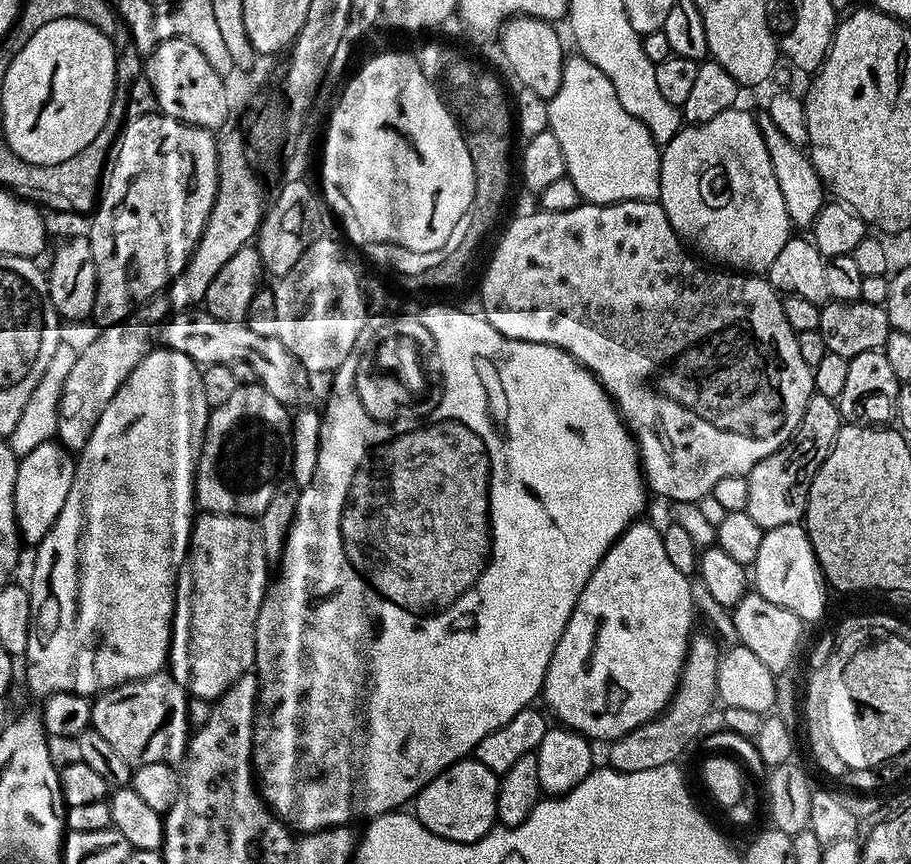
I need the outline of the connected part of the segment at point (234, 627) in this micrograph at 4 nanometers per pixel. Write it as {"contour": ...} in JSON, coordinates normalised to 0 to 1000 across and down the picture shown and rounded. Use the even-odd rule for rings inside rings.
{"contour":[[[224,593],[214,598],[211,608],[211,622],[206,628],[206,645],[200,650],[198,663],[193,670],[193,696],[191,697],[191,711],[189,712],[189,742],[184,749],[184,763],[182,765],[189,784],[200,793],[207,807],[216,806],[229,813],[238,810],[245,801],[252,799],[252,794],[257,794],[257,789],[261,789],[261,785],[266,785],[266,780],[278,777],[281,767],[281,721],[283,720],[283,706],[288,706],[288,697],[294,685],[294,677],[296,675],[294,656],[296,656],[296,649],[292,641],[292,632],[288,627],[288,613],[284,605],[278,598],[239,595],[238,593]]]}

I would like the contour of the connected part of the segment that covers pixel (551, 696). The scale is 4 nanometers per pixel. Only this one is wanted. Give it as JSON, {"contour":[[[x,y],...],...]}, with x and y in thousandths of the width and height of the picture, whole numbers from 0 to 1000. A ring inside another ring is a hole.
{"contour":[[[696,604],[672,628],[670,637],[661,646],[661,650],[648,664],[648,674],[634,688],[634,697],[626,711],[626,720],[621,720],[621,729],[617,729],[617,738],[613,738],[613,748],[608,748],[608,762],[604,762],[604,771],[599,775],[599,785],[595,797],[595,810],[602,814],[600,823],[607,830],[611,829],[614,837],[620,843],[627,843],[636,852],[645,853],[647,858],[663,856],[671,859],[692,850],[700,840],[714,836],[723,829],[746,795],[746,778],[751,773],[751,764],[755,760],[755,742],[761,735],[760,711],[762,713],[762,676],[756,668],[751,667],[735,652],[735,645],[731,642],[731,635],[727,633],[726,612],[716,606],[703,606]]]}

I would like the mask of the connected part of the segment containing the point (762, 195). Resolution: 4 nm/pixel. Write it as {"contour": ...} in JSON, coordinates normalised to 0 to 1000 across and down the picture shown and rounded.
{"contour":[[[812,123],[799,125],[788,137],[779,137],[779,141],[769,144],[756,144],[748,147],[746,154],[734,167],[728,168],[724,178],[724,226],[722,234],[729,241],[731,252],[735,252],[735,262],[742,267],[743,273],[752,284],[765,287],[763,291],[769,297],[778,296],[787,301],[787,307],[798,308],[812,317],[839,317],[842,316],[845,303],[858,291],[858,285],[867,275],[867,256],[863,248],[863,234],[858,234],[858,220],[854,220],[854,206],[850,206],[850,192],[845,192],[845,174],[841,174],[841,164],[836,160],[836,150],[830,144],[830,134],[827,131],[816,130]]]}

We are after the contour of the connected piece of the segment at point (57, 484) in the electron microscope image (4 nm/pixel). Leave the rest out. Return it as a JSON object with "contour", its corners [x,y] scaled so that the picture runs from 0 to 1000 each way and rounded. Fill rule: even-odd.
{"contour":[[[60,508],[46,512],[46,516],[33,521],[33,525],[21,529],[20,549],[15,553],[15,595],[27,631],[43,632],[48,626],[64,595],[68,595],[68,586],[72,586],[72,572],[77,572],[82,547],[80,524]]]}

